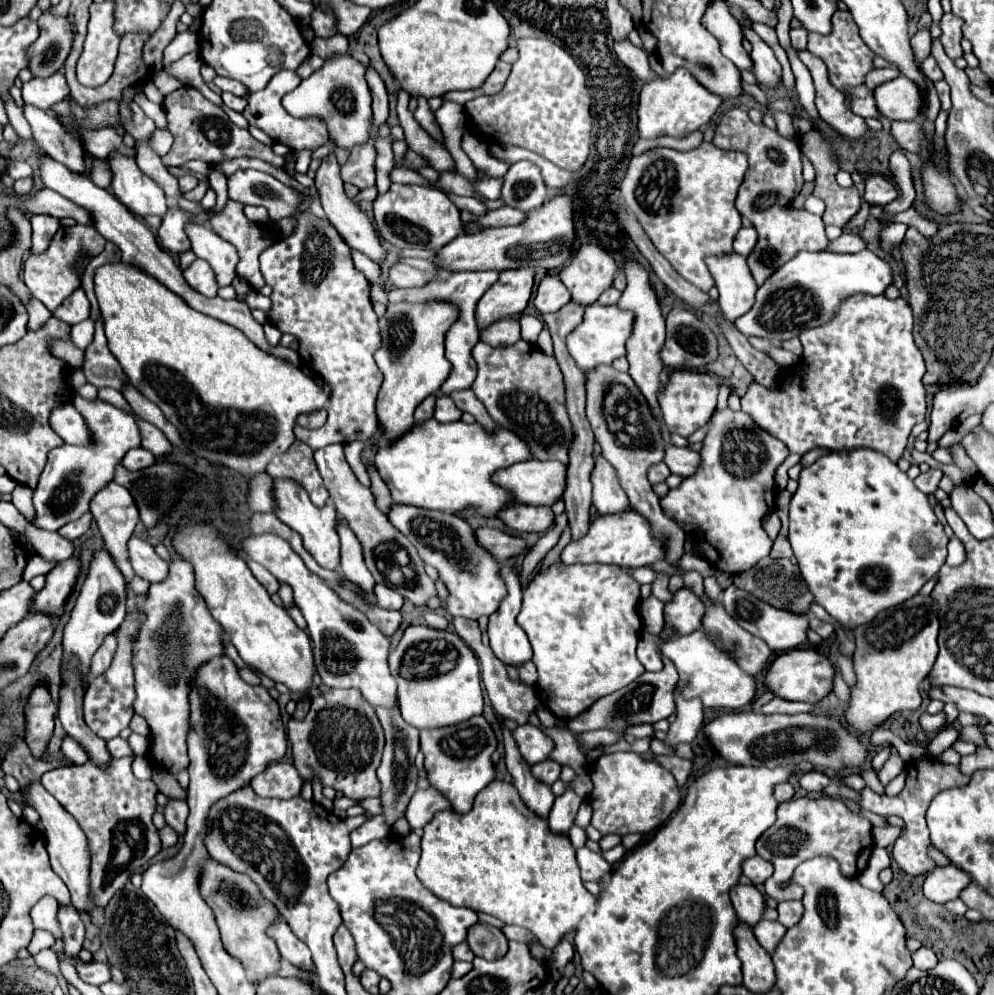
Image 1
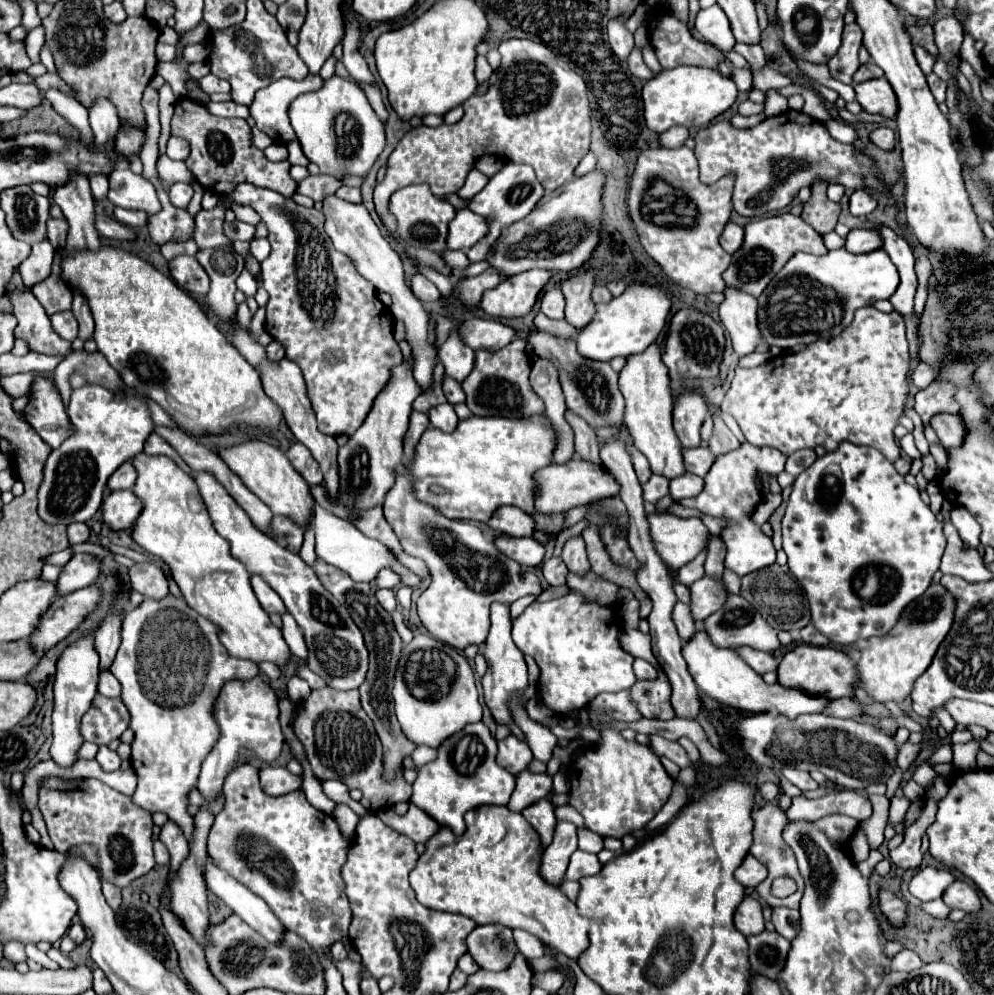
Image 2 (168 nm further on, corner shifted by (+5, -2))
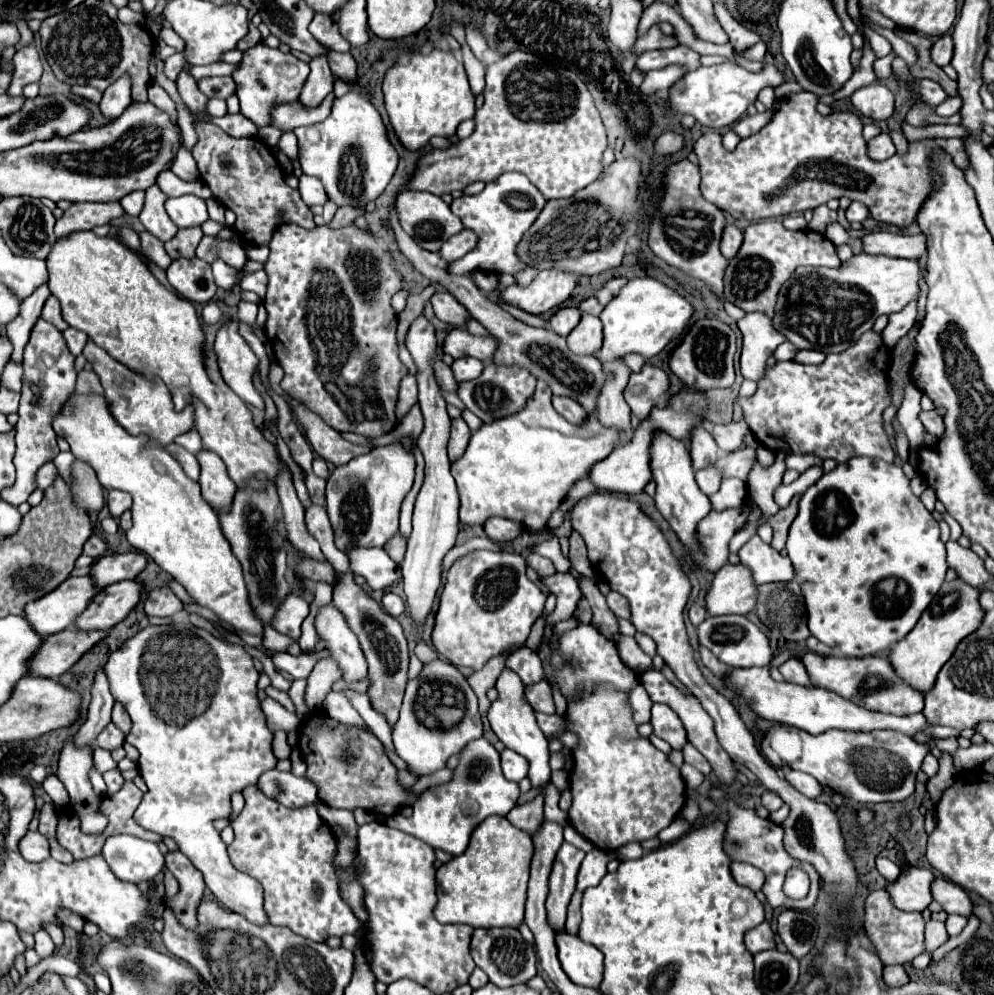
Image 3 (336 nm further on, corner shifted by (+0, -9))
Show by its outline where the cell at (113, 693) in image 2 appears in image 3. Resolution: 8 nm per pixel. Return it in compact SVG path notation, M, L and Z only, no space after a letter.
M114 703L114 709L112 709L112 723L114 725L118 725L120 727L120 731L122 733L126 733L128 735L128 729L132 727L132 721L130 721L130 717L128 717L128 713L126 713L126 709L122 707L122 703Z

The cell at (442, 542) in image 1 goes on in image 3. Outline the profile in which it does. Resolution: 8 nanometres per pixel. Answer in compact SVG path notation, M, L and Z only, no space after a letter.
M494 551L468 553L448 571L432 633L434 647L450 663L478 671L492 657L524 647L544 603L546 595L526 577L526 561L520 555Z

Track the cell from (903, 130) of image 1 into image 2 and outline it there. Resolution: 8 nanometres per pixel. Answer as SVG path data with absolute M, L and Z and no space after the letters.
M881 126L881 128L871 132L871 140L873 140L875 146L879 146L883 150L893 150L893 146L895 146L895 132L889 126Z

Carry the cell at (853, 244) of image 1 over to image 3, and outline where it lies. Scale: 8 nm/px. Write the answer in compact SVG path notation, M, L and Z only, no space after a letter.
M876 231L862 237L864 251L872 255L920 259L926 257L926 237L924 235L896 235L888 231Z

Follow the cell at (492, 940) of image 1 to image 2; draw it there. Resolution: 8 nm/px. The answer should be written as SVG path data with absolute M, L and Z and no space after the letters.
M487 924L477 926L467 936L467 952L481 968L497 972L511 964L511 958L517 954L517 946L507 926Z

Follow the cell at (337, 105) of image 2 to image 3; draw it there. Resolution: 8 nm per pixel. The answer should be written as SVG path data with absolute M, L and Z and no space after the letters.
M350 91L344 97L334 99L330 117L314 125L312 131L318 141L306 141L306 127L294 131L300 149L298 161L304 175L318 177L324 191L328 191L328 199L338 207L348 205L364 209L368 201L376 201L396 171L398 155L390 145L380 113L372 107L372 103L356 91Z

